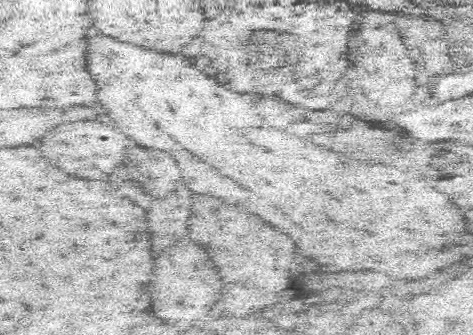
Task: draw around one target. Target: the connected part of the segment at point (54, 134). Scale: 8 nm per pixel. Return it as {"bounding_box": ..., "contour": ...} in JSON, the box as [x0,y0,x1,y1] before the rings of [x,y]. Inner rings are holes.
{"bounding_box":[35,122,129,181],"contour":[[[95,122],[61,125],[57,129],[49,129],[49,133],[45,133],[43,139],[39,139],[35,149],[47,161],[51,161],[59,171],[65,171],[69,175],[77,175],[81,179],[95,181],[95,179],[101,179],[105,173],[117,169],[117,165],[119,165],[121,157],[125,155],[125,149],[129,145],[129,139],[119,135],[119,131],[115,133],[109,127],[112,126]]]}

